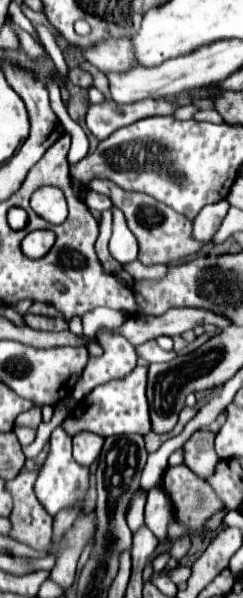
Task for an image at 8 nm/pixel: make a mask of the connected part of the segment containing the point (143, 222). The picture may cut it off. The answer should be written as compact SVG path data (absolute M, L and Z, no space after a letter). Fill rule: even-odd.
M91 179L87 183L87 189L95 191L95 193L87 193L87 197L85 197L85 203L89 205L89 209L105 211L105 209L111 209L111 201L113 201L113 205L123 211L129 229L133 231L133 235L139 241L139 261L143 265L155 265L155 263L169 265L169 263L177 263L189 255L195 255L199 251L199 245L193 239L193 221L183 217L181 213L173 211L171 207L159 203L157 199L143 195L143 193L123 191L121 187L117 187L113 181L107 181L107 179Z

